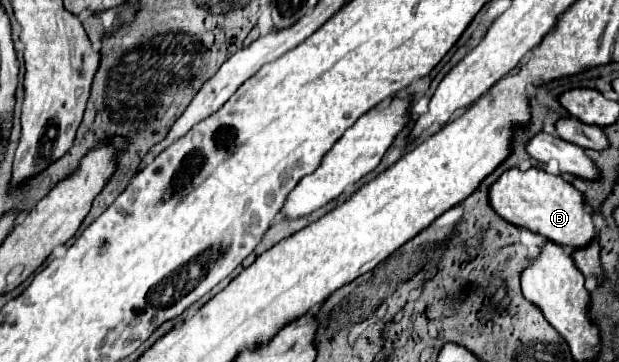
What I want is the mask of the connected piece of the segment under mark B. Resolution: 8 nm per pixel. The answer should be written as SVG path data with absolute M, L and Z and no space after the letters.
M511 167L489 187L487 197L489 205L495 209L497 215L513 225L527 227L533 233L539 233L559 245L579 247L597 235L591 215L583 209L581 191L567 183L563 177L551 175L545 169L531 167L523 171L519 167Z

